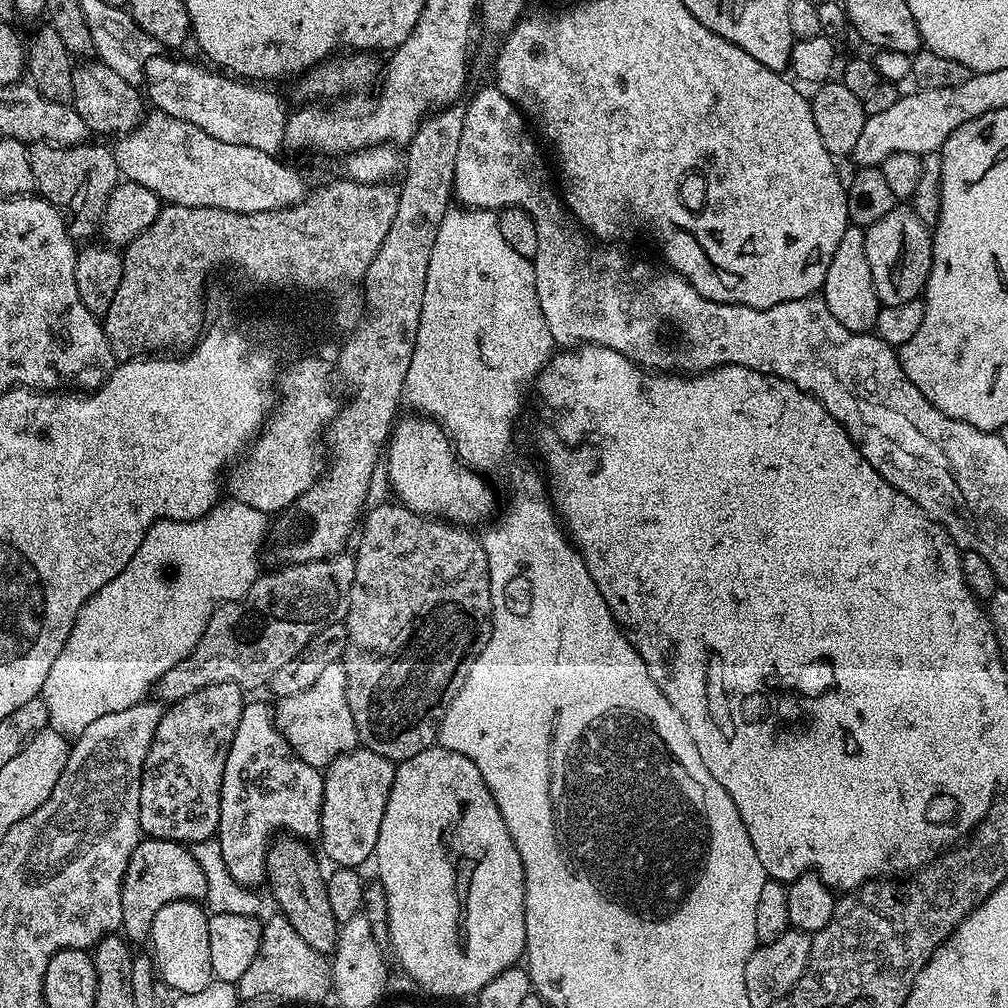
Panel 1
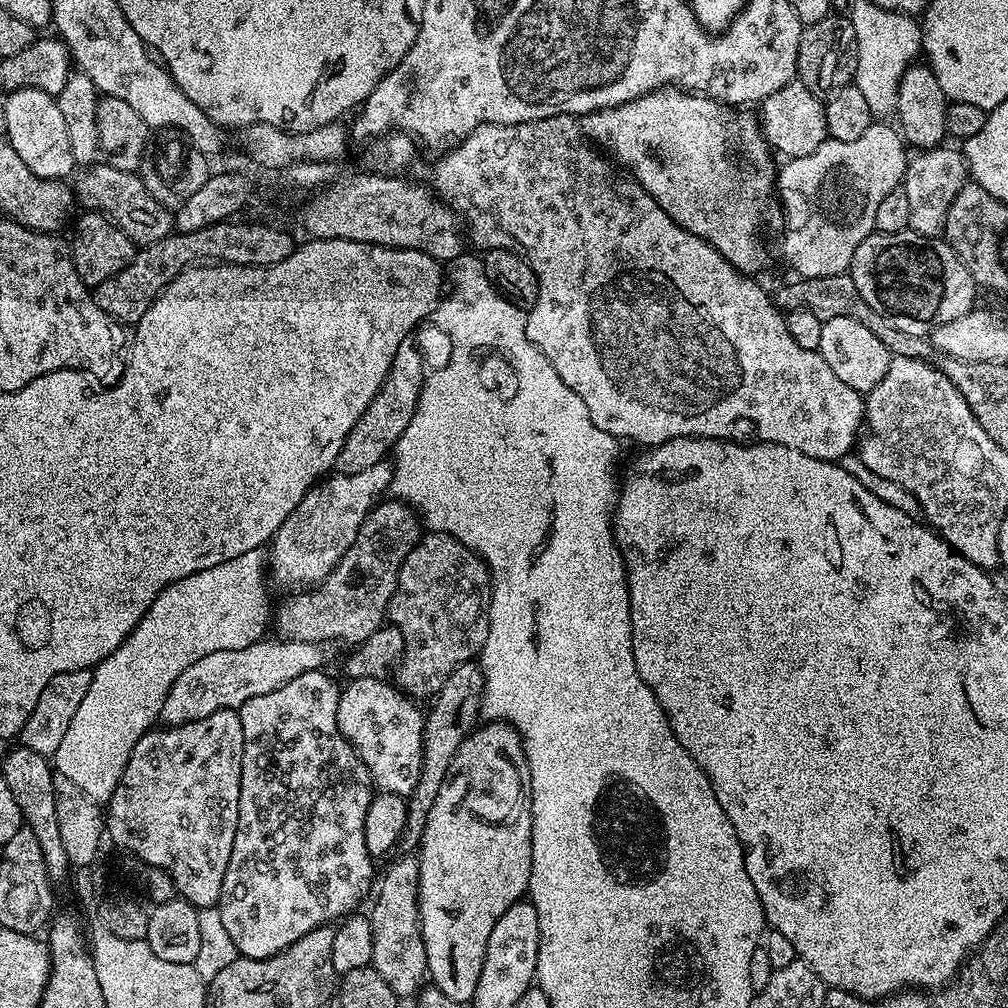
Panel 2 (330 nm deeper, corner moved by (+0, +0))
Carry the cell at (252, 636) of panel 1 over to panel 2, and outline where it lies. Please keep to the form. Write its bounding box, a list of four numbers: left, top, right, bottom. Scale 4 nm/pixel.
[274,498,422,646]

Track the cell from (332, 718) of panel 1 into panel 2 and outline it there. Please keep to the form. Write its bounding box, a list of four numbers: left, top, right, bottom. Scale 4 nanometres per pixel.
[338,678,425,798]

